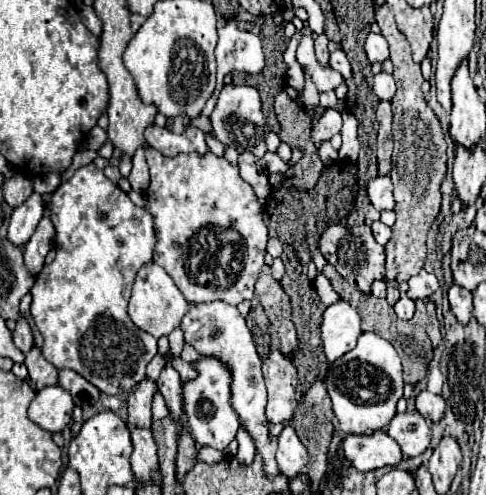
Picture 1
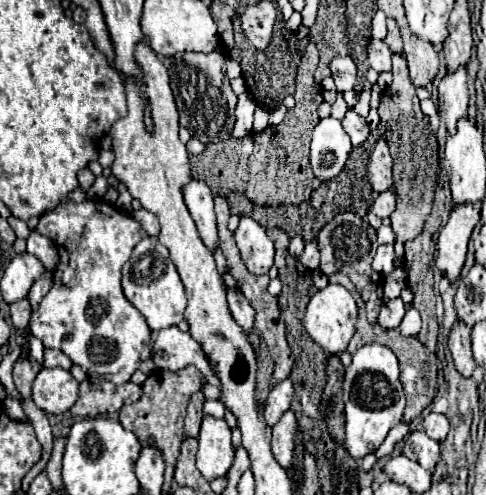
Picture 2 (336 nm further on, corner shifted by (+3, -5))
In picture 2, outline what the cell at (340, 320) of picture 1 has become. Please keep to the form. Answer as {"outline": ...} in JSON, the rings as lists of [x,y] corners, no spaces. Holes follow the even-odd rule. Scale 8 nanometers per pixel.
{"outline":[[[328,284],[310,298],[308,308],[306,308],[306,316],[304,316],[304,326],[306,326],[308,334],[312,336],[312,340],[316,344],[320,344],[324,350],[328,350],[330,354],[336,354],[342,360],[345,368],[352,362],[350,354],[346,352],[346,346],[354,334],[356,314],[358,314],[358,308],[356,308],[352,294],[340,284]]]}

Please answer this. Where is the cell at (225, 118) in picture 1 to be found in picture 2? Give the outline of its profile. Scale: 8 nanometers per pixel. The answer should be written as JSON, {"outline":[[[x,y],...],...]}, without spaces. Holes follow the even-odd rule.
{"outline":[[[180,52],[162,58],[162,62],[168,68],[170,88],[180,112],[180,126],[204,144],[228,140],[234,126],[236,94],[226,76],[226,58],[220,52]]]}

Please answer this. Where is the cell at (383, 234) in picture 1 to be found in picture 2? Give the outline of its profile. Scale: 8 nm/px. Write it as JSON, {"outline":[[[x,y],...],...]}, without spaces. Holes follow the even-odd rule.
{"outline":[[[378,246],[378,252],[376,252],[374,262],[372,262],[372,268],[374,268],[378,274],[388,276],[388,274],[394,270],[394,260],[396,260],[394,246]]]}

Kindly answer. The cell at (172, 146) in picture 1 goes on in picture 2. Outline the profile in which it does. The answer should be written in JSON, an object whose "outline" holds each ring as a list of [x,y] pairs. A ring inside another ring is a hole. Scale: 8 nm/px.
{"outline":[[[192,180],[184,188],[184,200],[186,206],[198,226],[200,238],[204,246],[214,254],[218,248],[218,234],[216,234],[216,214],[214,214],[214,202],[212,192],[202,180]]]}

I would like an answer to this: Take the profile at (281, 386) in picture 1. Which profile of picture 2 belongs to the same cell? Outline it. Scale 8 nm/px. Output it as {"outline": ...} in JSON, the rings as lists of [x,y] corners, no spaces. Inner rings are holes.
{"outline":[[[286,378],[284,382],[278,382],[268,398],[266,398],[266,408],[264,408],[264,420],[274,426],[280,416],[290,408],[290,402],[292,402],[292,396],[294,396],[294,388],[292,388],[292,380]]]}

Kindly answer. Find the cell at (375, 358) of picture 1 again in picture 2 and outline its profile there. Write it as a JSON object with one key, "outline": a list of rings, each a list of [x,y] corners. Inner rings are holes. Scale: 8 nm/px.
{"outline":[[[366,344],[352,356],[352,364],[348,366],[344,376],[344,404],[346,404],[346,410],[344,410],[346,412],[346,450],[350,452],[352,458],[362,460],[366,454],[376,452],[378,446],[384,442],[386,434],[390,432],[390,428],[400,424],[402,420],[406,400],[404,400],[404,390],[400,382],[398,360],[390,348],[380,344]]]}

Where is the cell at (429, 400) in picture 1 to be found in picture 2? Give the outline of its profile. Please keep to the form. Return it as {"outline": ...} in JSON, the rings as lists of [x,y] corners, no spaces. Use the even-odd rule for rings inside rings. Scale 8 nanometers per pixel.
{"outline":[[[430,412],[430,414],[424,418],[424,432],[426,432],[430,438],[442,442],[442,440],[446,438],[448,430],[450,430],[450,424],[448,424],[448,418],[446,418],[444,414]]]}

